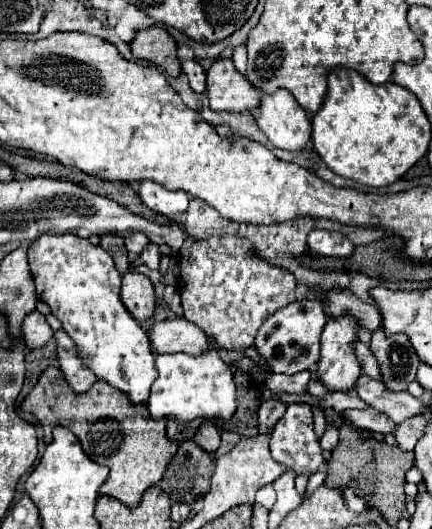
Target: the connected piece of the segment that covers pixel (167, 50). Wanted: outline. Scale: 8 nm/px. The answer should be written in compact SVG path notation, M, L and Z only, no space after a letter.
M149 26L135 34L131 42L131 52L137 58L151 60L161 66L169 76L177 76L181 72L181 62L177 60L177 44L161 26Z

